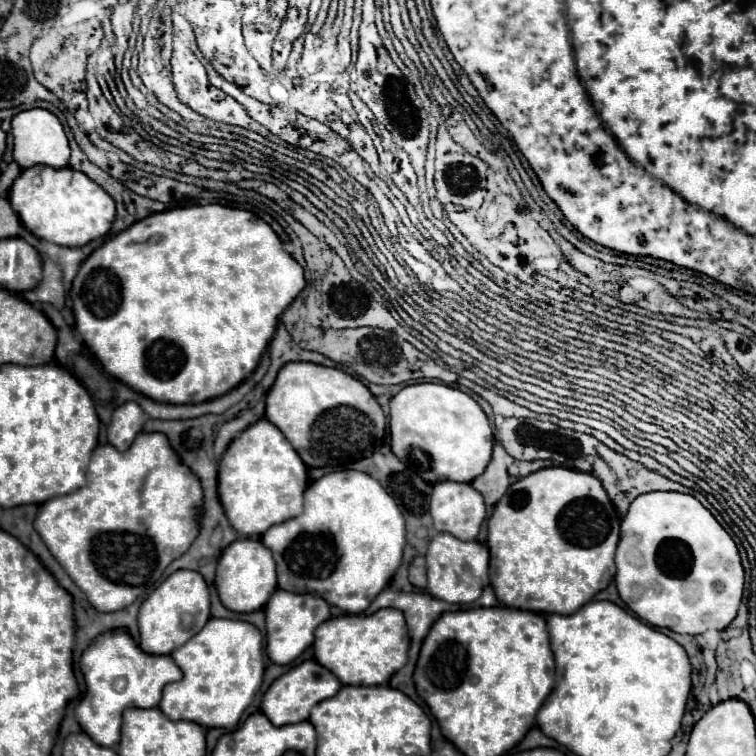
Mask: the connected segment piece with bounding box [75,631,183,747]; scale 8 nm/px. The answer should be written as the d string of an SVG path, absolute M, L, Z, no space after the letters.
M111 631L99 635L89 649L81 655L81 671L85 675L87 691L79 701L75 715L81 729L103 747L113 747L121 737L121 713L127 707L149 709L157 707L161 701L161 691L167 683L179 681L183 677L181 669L169 655L147 655L125 631Z

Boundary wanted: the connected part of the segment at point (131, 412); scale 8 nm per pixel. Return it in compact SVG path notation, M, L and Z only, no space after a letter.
M129 401L121 407L117 407L113 411L113 419L111 425L107 429L107 439L109 443L117 449L117 451L125 451L129 449L129 445L133 443L133 439L137 437L137 433L143 429L147 415L143 413L143 409Z

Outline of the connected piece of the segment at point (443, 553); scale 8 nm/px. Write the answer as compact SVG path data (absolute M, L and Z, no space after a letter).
M439 533L427 547L427 591L447 603L471 603L489 585L489 549L477 541L459 541L449 533Z

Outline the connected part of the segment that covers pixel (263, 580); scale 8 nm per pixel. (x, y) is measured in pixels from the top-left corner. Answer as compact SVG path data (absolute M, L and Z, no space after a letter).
M237 539L233 541L223 555L219 557L217 565L217 577L215 585L219 591L221 603L235 613L251 613L251 611L261 611L265 603L269 601L269 595L277 589L277 575L275 575L275 561L271 551L255 539Z

